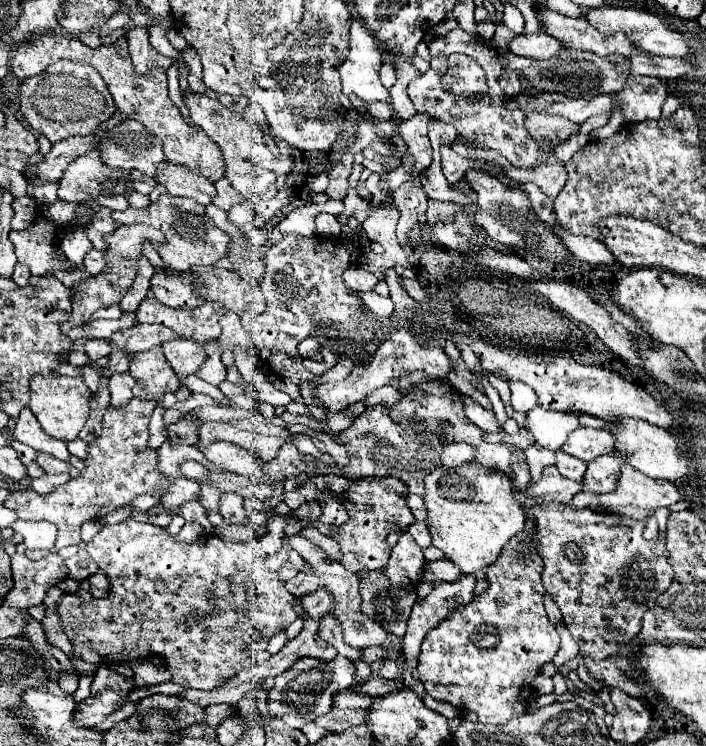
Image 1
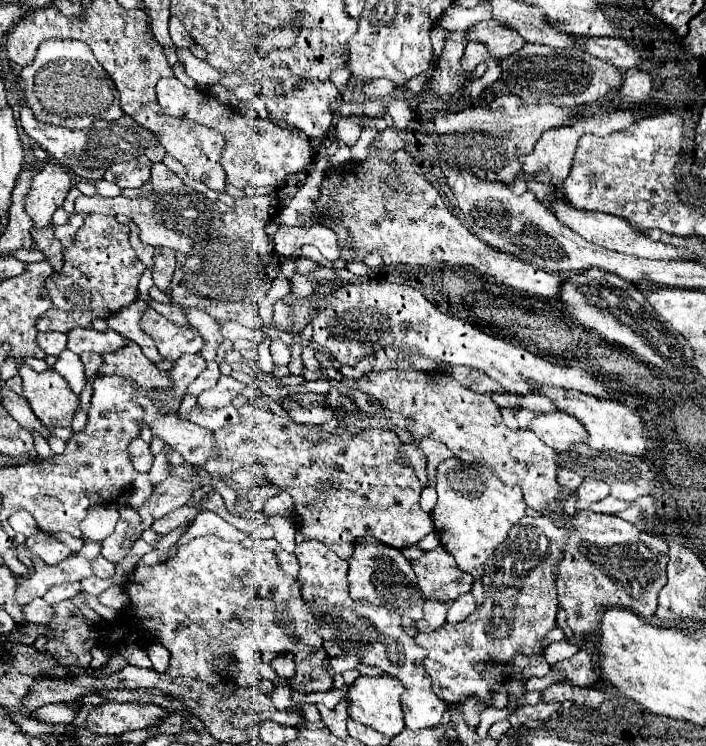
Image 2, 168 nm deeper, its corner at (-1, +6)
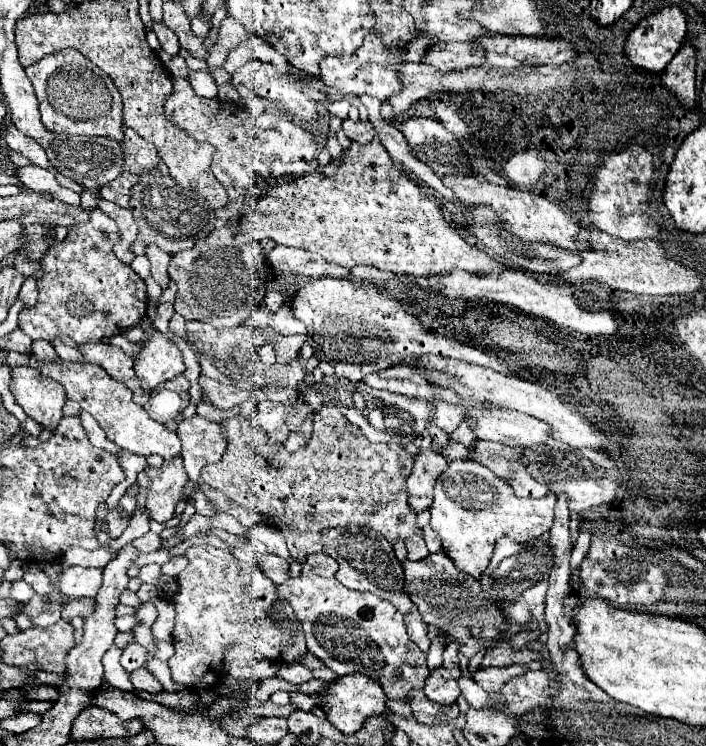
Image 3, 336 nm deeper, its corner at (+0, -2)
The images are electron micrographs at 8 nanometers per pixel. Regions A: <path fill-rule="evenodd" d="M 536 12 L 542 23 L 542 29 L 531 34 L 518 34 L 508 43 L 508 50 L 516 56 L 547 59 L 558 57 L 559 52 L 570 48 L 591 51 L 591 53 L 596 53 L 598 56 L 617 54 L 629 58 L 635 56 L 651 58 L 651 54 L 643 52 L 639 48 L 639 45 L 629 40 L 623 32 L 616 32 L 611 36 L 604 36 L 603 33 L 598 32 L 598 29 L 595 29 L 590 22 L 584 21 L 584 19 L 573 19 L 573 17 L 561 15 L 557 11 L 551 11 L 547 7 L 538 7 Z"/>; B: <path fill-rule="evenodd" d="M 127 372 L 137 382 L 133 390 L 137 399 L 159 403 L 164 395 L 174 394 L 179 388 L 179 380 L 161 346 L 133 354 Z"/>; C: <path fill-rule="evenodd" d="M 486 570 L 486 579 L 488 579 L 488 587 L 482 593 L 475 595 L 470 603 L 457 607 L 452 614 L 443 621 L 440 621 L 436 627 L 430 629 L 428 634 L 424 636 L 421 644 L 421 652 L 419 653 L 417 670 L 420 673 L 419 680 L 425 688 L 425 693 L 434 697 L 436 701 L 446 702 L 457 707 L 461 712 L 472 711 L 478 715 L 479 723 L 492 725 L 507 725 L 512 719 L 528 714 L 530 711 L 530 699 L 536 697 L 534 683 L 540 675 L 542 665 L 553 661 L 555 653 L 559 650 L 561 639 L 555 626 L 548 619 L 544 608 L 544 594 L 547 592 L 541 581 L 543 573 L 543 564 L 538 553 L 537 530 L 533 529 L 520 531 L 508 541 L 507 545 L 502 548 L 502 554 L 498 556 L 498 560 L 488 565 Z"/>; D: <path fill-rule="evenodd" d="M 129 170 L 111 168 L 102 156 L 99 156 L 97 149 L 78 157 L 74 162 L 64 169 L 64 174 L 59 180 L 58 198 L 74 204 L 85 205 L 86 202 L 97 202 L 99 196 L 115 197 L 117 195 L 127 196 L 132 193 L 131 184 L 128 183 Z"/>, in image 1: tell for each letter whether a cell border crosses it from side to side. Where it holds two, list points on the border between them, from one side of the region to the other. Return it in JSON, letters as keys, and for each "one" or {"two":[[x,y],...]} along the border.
{"A":{"two":[[543,28],[547,34],[554,36],[567,47]]},"B":"one","C":"one","D":"one"}

